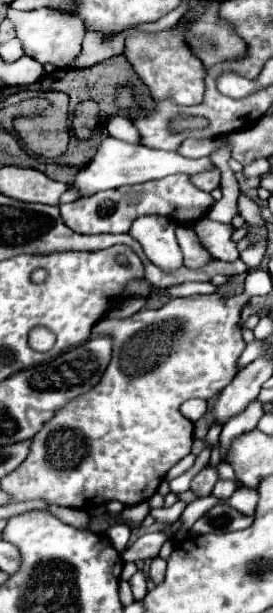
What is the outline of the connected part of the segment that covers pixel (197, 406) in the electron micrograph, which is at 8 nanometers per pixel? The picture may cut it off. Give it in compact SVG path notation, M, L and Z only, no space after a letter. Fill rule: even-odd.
M199 398L187 400L187 402L179 408L179 412L181 412L187 420L197 422L197 420L199 420L199 418L203 418L203 414L207 412L207 402L205 402L205 400L199 400Z

